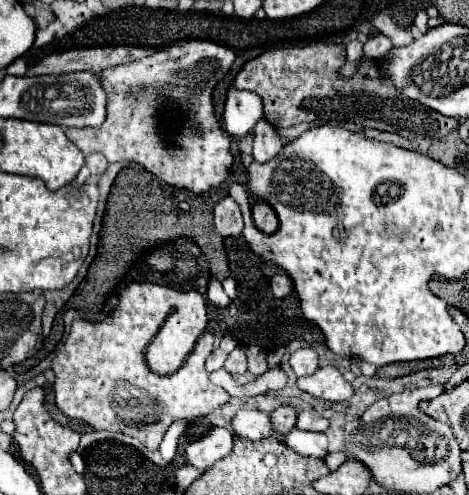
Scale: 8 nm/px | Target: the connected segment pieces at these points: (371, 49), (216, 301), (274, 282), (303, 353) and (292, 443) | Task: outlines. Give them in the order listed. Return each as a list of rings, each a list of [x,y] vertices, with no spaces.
[[[378,34],[378,36],[374,36],[372,40],[368,40],[368,42],[364,44],[364,56],[362,56],[362,60],[368,60],[368,58],[382,58],[382,54],[386,54],[390,48],[392,48],[390,38]]]
[[[210,278],[210,280],[208,280],[208,290],[206,290],[206,294],[208,294],[208,300],[210,300],[214,306],[224,308],[224,304],[230,304],[230,298],[226,296],[226,292],[222,290],[222,284],[220,284],[216,278]]]
[[[276,274],[270,278],[270,288],[272,288],[272,294],[278,296],[278,298],[284,298],[292,292],[292,282],[286,274]]]
[[[312,348],[296,350],[290,356],[290,366],[296,376],[310,376],[318,370],[318,354]]]
[[[298,428],[290,430],[286,434],[286,438],[282,438],[280,442],[284,442],[286,446],[290,446],[292,450],[304,454],[304,456],[320,456],[324,458],[326,456],[326,434],[322,432],[302,432]]]

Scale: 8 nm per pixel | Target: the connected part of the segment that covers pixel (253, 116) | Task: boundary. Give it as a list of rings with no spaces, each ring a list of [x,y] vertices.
[[[230,88],[224,104],[224,130],[230,136],[246,136],[258,120],[262,120],[262,102],[258,94]]]

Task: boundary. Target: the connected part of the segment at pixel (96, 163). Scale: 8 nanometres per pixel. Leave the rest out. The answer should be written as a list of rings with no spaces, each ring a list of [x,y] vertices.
[[[90,154],[90,156],[86,156],[86,166],[88,166],[90,174],[96,176],[96,174],[102,174],[106,170],[108,160],[102,154]]]

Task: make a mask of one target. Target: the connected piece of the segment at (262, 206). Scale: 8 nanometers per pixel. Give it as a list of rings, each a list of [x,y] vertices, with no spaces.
[[[256,202],[252,208],[252,217],[258,230],[272,234],[278,230],[278,218],[272,210],[272,206],[268,206],[266,202]]]

